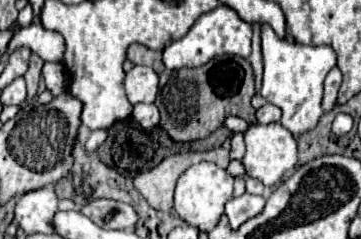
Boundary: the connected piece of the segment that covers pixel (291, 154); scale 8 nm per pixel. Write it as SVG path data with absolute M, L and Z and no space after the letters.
M253 124L249 126L249 130L245 132L245 144L247 144L247 152L243 158L243 166L247 170L247 176L261 180L267 188L275 188L277 184L283 182L283 178L287 174L291 174L295 170L297 164L297 140L295 136L283 128L281 124Z

